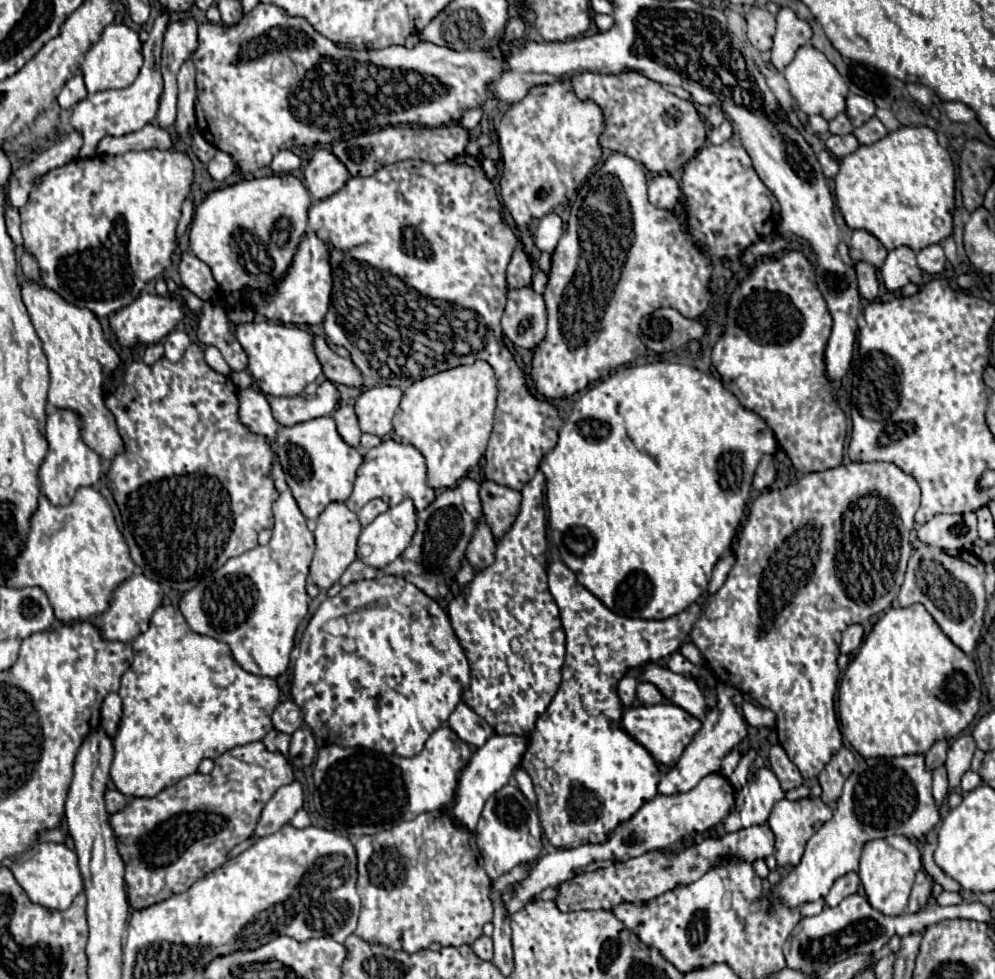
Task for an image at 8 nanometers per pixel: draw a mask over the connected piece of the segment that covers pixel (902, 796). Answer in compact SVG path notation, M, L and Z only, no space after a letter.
M857 756L857 766L853 768L851 776L845 780L843 794L835 804L833 818L827 820L807 842L803 858L799 866L793 866L787 876L783 876L777 884L771 886L773 896L761 894L761 900L769 902L775 906L777 902L787 908L799 908L807 902L819 900L819 896L827 896L829 888L837 878L841 878L847 872L857 872L859 870L859 856L861 856L861 846L867 840L873 838L887 838L893 834L903 834L907 838L921 838L929 830L935 828L939 822L939 808L931 796L931 772L925 768L923 756L901 756L901 758L861 758Z

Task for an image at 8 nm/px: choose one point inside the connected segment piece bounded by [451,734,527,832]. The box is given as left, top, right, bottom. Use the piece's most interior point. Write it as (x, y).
(490, 768)

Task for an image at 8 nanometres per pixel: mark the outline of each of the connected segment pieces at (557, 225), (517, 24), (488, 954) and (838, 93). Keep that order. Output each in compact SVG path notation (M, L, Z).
M551 212L551 214L541 218L541 224L539 224L537 234L535 234L535 246L541 252L551 254L555 250L559 238L561 238L561 234L563 234L563 222L555 212Z
M519 16L517 18L509 18L509 22L505 26L505 40L513 42L513 40L523 38L523 34L525 34L525 22Z
M479 936L473 944L471 950L481 958L481 960L491 960L493 958L493 942L489 936Z
M805 44L797 50L797 56L791 64L785 68L785 78L789 82L789 92L805 114L819 114L825 120L835 118L839 112L845 112L845 96L847 96L847 84L841 78L841 74L835 70L835 66L825 58L823 52L813 48L811 44Z

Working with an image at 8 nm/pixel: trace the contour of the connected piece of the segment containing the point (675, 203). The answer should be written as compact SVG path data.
M669 174L653 176L649 180L649 192L647 194L649 194L649 202L657 208L663 208L663 210L675 212L679 208L679 204L683 204L679 182Z

